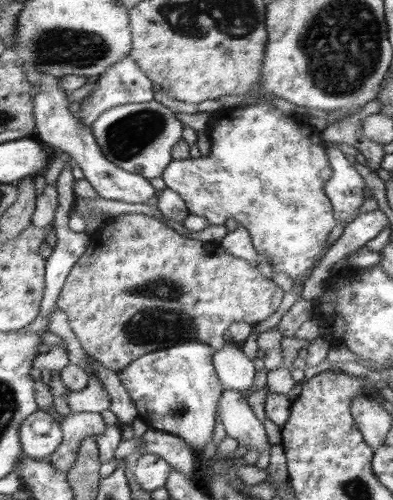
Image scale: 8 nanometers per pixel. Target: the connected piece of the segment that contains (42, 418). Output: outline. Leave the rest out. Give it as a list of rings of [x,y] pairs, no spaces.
[[[43,411],[31,413],[20,428],[22,457],[25,460],[43,460],[59,446],[62,432],[53,418]]]

